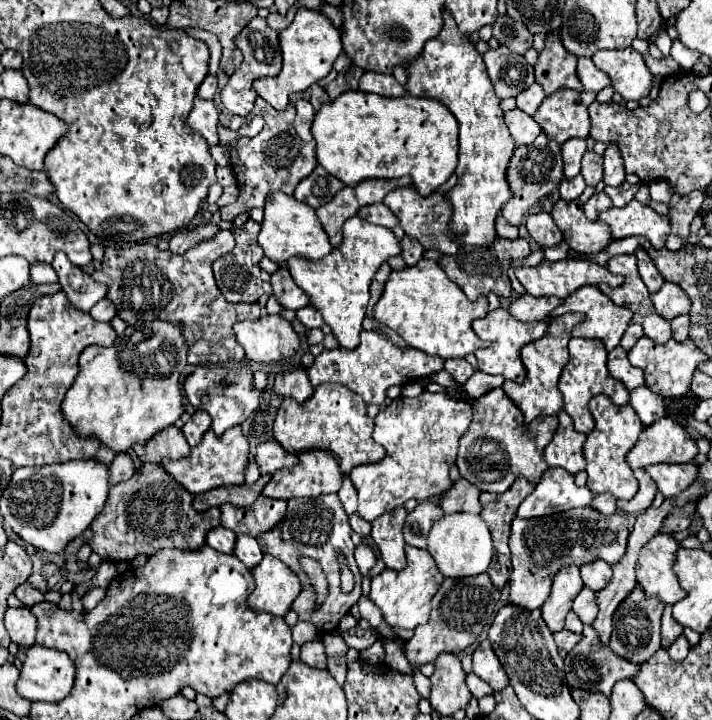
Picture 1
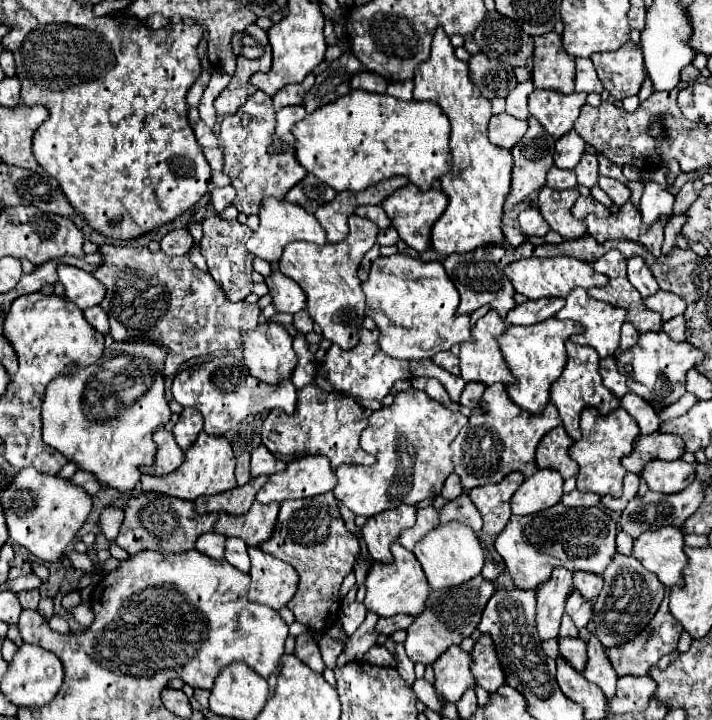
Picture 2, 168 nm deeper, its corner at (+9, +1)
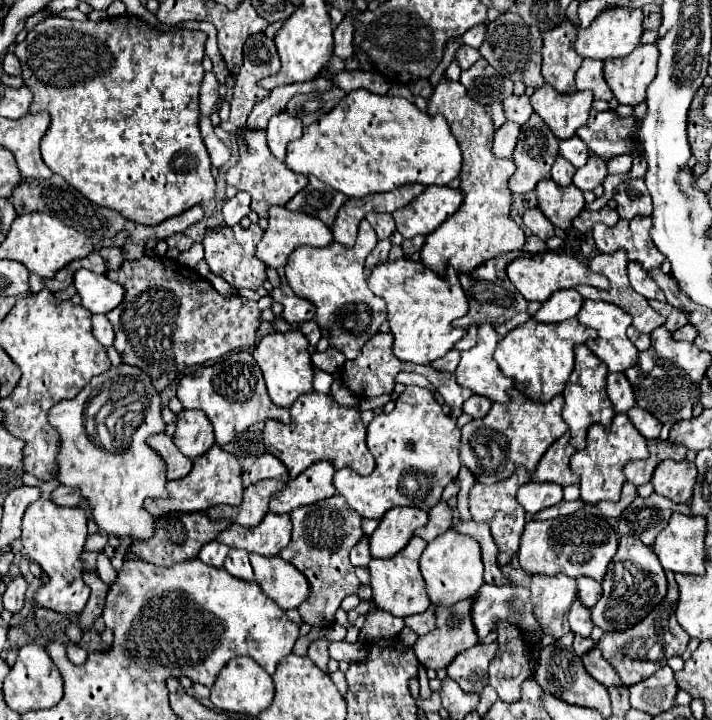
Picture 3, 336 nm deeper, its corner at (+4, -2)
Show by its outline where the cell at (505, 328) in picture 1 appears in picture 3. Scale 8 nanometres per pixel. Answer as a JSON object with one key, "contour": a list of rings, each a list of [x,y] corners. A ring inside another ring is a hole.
{"contour":[[[490,324],[478,328],[478,344],[472,350],[462,352],[462,360],[456,368],[456,380],[460,386],[470,388],[474,394],[488,398],[490,402],[510,402],[508,390],[514,380],[504,376],[492,354],[498,344],[498,334]]]}

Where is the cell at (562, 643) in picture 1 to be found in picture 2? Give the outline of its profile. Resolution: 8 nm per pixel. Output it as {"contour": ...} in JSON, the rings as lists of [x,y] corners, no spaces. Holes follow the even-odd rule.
{"contour":[[[557,637],[557,641],[559,641],[559,651],[561,651],[563,659],[567,659],[567,663],[571,663],[571,667],[575,667],[575,671],[583,671],[585,661],[587,661],[585,641],[581,641],[579,637],[575,637],[575,639]]]}

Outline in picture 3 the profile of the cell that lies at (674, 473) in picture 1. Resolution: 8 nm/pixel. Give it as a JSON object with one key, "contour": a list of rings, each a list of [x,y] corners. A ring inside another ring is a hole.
{"contour":[[[664,460],[658,464],[652,476],[652,484],[656,494],[670,498],[672,502],[686,504],[692,498],[692,488],[696,482],[696,466],[694,462],[682,460]]]}

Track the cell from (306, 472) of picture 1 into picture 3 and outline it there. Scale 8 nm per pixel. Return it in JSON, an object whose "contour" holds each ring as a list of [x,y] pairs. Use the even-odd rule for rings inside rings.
{"contour":[[[316,462],[298,478],[288,482],[288,490],[284,488],[270,500],[270,512],[274,514],[290,514],[294,508],[308,506],[330,498],[336,494],[332,484],[334,466],[330,462]]]}

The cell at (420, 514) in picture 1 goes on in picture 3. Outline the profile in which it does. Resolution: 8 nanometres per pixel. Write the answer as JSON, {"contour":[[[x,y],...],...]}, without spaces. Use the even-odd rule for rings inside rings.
{"contour":[[[440,502],[438,506],[434,506],[430,512],[428,512],[430,520],[426,526],[422,526],[420,530],[416,530],[416,534],[420,538],[424,538],[426,542],[432,542],[436,536],[444,534],[448,528],[452,528],[452,518],[454,518],[454,512],[452,508],[446,504],[446,502]]]}

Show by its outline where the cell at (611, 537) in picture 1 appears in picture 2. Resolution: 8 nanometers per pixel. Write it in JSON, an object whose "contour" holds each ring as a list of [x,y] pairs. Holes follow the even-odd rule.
{"contour":[[[557,503],[551,509],[535,515],[511,515],[507,527],[495,539],[495,549],[503,557],[505,567],[517,589],[537,589],[551,575],[551,569],[563,565],[569,571],[589,571],[601,575],[617,553],[615,521],[603,505],[595,507],[565,507]]]}

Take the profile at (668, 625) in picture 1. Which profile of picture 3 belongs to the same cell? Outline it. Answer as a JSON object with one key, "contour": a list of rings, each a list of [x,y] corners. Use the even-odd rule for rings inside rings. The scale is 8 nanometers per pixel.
{"contour":[[[666,572],[666,578],[668,578],[668,594],[664,596],[664,602],[660,602],[660,606],[654,606],[652,612],[644,620],[640,620],[636,626],[622,630],[620,634],[606,632],[598,640],[598,648],[600,648],[602,656],[612,664],[612,668],[620,674],[620,678],[626,686],[646,680],[650,674],[654,674],[658,668],[662,668],[668,658],[682,656],[682,652],[686,650],[686,644],[690,640],[690,636],[684,632],[684,628],[676,620],[678,584],[676,584],[672,572]]]}

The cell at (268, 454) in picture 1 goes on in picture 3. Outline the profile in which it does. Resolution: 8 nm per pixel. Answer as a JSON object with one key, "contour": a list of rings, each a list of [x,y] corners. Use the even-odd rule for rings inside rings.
{"contour":[[[264,454],[258,456],[256,462],[250,468],[250,480],[252,484],[260,482],[260,480],[268,480],[268,478],[276,478],[276,480],[288,480],[288,470],[286,466],[272,454]]]}

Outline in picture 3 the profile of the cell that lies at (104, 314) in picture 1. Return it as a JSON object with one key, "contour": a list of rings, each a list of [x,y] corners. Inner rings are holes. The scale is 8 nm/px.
{"contour":[[[94,314],[92,316],[92,334],[96,340],[100,340],[100,344],[104,348],[110,348],[114,342],[114,330],[112,324],[108,322],[108,318],[104,314]]]}

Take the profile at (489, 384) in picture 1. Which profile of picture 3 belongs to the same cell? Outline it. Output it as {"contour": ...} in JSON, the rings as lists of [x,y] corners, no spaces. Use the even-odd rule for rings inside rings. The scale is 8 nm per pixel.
{"contour":[[[474,394],[474,396],[470,396],[470,398],[464,402],[462,412],[468,414],[468,416],[472,416],[472,418],[484,418],[484,416],[490,412],[490,406],[492,406],[492,402],[490,402],[488,398]]]}

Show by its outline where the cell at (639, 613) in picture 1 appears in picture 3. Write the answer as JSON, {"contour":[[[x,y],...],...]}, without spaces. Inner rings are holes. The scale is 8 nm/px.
{"contour":[[[622,536],[618,552],[608,564],[602,588],[604,598],[592,608],[594,624],[600,626],[604,632],[626,630],[640,622],[652,610],[652,606],[660,604],[660,600],[666,596],[666,576],[660,566],[660,560],[656,558],[650,546],[646,546],[636,536]]]}

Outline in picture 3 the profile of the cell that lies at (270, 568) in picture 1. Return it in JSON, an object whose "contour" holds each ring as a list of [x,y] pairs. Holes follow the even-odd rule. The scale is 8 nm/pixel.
{"contour":[[[250,554],[250,564],[262,592],[282,610],[298,608],[310,596],[310,584],[304,574],[280,556]]]}

